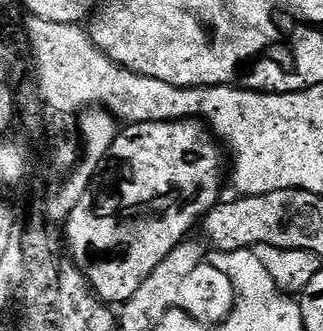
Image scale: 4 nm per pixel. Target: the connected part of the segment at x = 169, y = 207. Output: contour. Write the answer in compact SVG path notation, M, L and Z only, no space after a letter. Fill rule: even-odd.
M195 119L190 121L138 123L137 125L125 124L119 130L117 137L114 139L113 146L107 151L104 162L102 162L100 170L98 170L96 177L90 183L86 195L79 201L78 207L70 212L67 224L62 229L62 237L66 242L67 256L68 253L72 256L69 257L71 264L83 271L84 278L92 284L92 289L101 301L112 307L123 306L124 302L129 301L134 295L134 291L138 291L138 287L142 287L145 279L152 274L154 267L158 267L158 263L162 263L162 259L166 259L166 255L170 255L170 251L174 251L174 247L178 247L181 241L185 240L191 234L188 232L195 225L197 228L203 222L206 214L221 200L220 164L223 163L224 157L220 154L219 148L221 149L221 146L218 144L217 138L214 136L212 130L203 121L197 121Z

